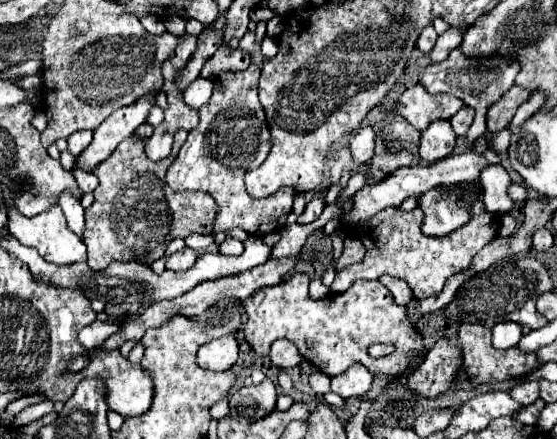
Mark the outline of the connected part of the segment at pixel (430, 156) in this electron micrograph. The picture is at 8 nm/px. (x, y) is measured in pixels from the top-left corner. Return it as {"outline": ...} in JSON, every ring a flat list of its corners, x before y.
{"outline":[[435,121,421,133,419,157,427,163,441,161,453,153,455,139,457,135,453,133,449,121]]}

